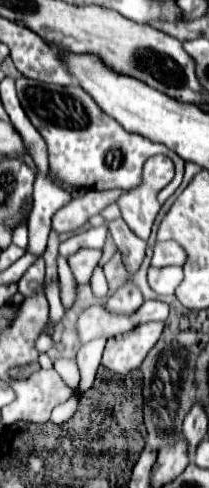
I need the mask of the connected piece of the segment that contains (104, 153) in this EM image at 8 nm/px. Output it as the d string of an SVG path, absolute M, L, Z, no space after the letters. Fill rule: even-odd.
M27 77L17 79L17 95L33 127L41 133L49 149L49 169L55 177L77 189L131 189L141 179L143 163L157 153L167 155L175 163L175 179L159 193L159 201L165 203L183 179L185 161L161 143L153 143L143 135L125 131L113 117L81 89L79 85L51 85L33 81Z

